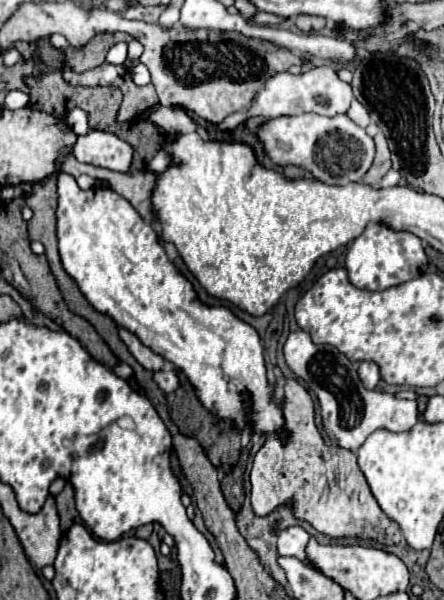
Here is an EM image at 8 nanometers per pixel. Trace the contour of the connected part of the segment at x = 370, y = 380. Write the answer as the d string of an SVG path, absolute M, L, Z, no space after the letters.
M359 363L357 373L367 389L375 389L375 385L379 383L379 367L375 363Z

